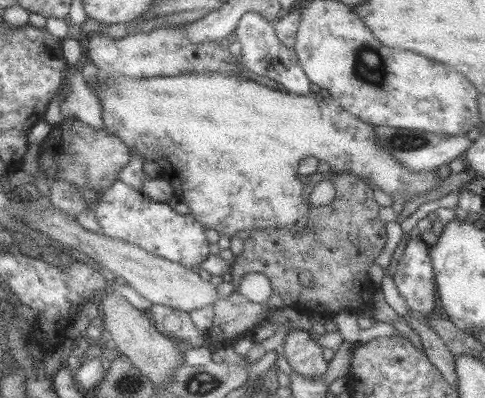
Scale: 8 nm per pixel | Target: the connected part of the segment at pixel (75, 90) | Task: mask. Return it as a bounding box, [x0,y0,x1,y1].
[60,70,103,129]

